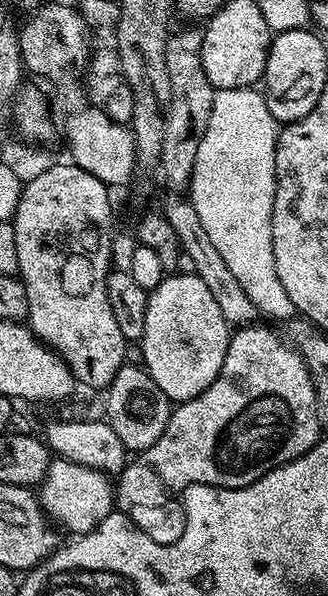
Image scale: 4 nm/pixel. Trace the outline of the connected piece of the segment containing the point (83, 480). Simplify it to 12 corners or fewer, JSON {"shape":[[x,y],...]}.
{"shape":[[56,457],[37,494],[68,535],[112,517],[112,479]]}

